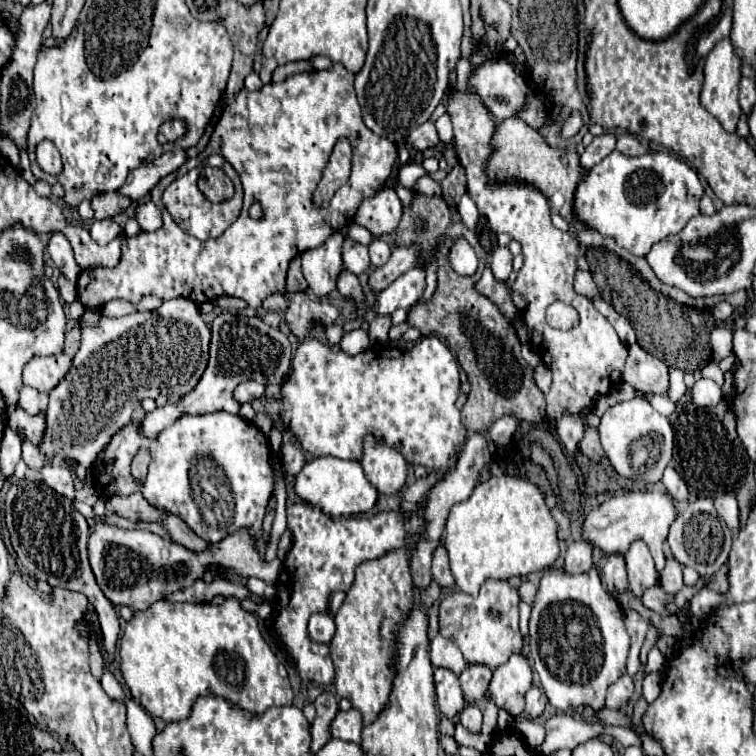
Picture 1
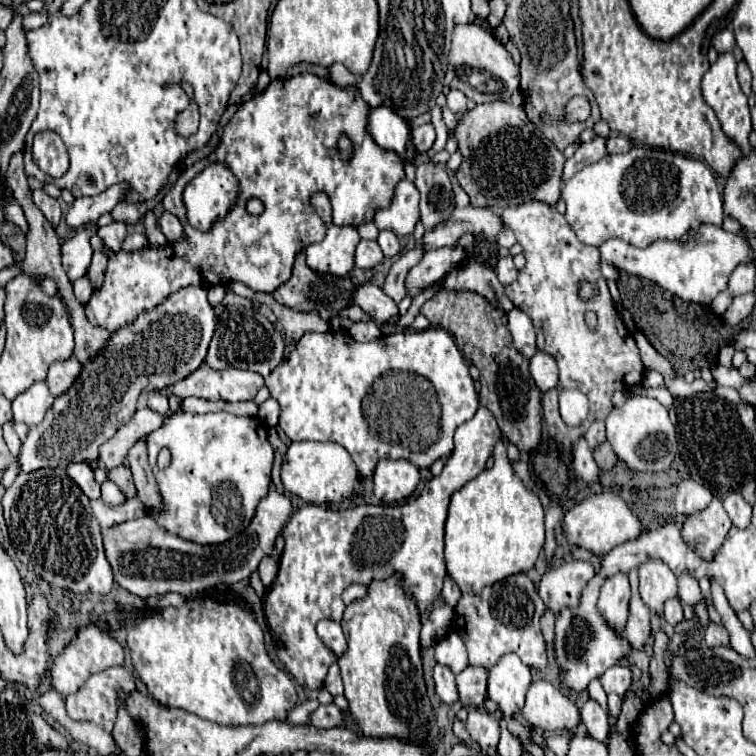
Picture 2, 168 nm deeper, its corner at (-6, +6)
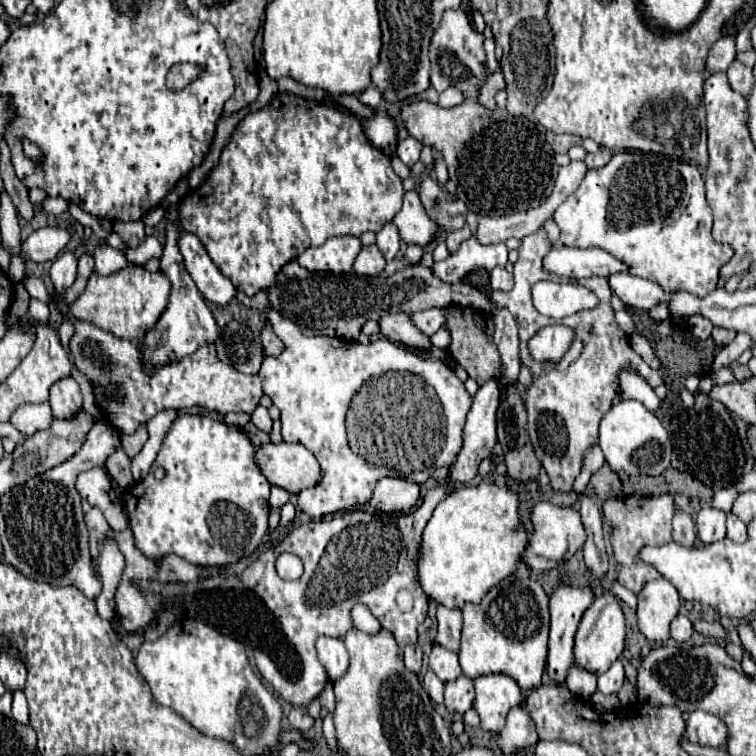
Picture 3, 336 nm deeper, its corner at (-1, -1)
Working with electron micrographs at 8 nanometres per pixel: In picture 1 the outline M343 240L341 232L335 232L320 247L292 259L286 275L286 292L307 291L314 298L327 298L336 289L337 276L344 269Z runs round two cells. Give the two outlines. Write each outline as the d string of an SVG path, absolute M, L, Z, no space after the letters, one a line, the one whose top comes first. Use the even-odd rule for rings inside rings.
M335 232L325 240L320 247L301 252L300 259L302 261L302 275L307 283L307 292L314 298L327 298L329 293L336 289L336 280L340 271L344 269L342 259L342 243L344 236L341 232Z
M300 256L291 260L286 275L286 292L307 291L307 283L302 275L302 261Z

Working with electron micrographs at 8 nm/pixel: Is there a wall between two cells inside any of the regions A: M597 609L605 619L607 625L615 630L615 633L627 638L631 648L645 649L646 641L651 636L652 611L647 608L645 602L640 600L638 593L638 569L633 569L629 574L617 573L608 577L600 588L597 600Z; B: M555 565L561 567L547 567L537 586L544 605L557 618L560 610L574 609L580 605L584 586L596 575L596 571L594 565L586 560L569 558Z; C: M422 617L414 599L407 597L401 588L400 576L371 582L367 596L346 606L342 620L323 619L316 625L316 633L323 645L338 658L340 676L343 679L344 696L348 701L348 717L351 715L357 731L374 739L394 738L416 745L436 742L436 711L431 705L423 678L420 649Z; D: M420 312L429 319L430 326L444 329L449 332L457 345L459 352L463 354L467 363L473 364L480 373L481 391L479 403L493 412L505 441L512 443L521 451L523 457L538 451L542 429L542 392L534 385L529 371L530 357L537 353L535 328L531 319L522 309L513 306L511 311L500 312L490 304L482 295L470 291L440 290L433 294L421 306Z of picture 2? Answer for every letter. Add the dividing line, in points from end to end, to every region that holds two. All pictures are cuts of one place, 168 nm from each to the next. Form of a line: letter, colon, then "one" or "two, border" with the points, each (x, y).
A: two, border (628, 574), (630, 589), (629, 608), (622, 634)
B: one
C: two, border (339, 621), (347, 645), (340, 658)
D: two, border (506, 312), (506, 327), (510, 333), (512, 344), (529, 359)

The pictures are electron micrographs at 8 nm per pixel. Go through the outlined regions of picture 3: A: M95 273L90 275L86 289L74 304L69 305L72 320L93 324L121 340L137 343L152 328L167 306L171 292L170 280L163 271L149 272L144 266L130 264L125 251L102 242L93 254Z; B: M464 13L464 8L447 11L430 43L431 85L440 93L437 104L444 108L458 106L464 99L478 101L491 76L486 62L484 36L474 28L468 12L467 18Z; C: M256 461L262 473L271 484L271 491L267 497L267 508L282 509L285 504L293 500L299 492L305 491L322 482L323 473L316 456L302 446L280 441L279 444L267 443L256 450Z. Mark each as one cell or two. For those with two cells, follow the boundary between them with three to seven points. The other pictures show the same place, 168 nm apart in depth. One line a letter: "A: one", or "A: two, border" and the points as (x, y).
A: two, border (128, 263), (107, 275), (95, 273)
B: two, border (440, 93), (453, 86), (464, 98)
C: two, border (271, 486), (283, 487), (293, 496)

